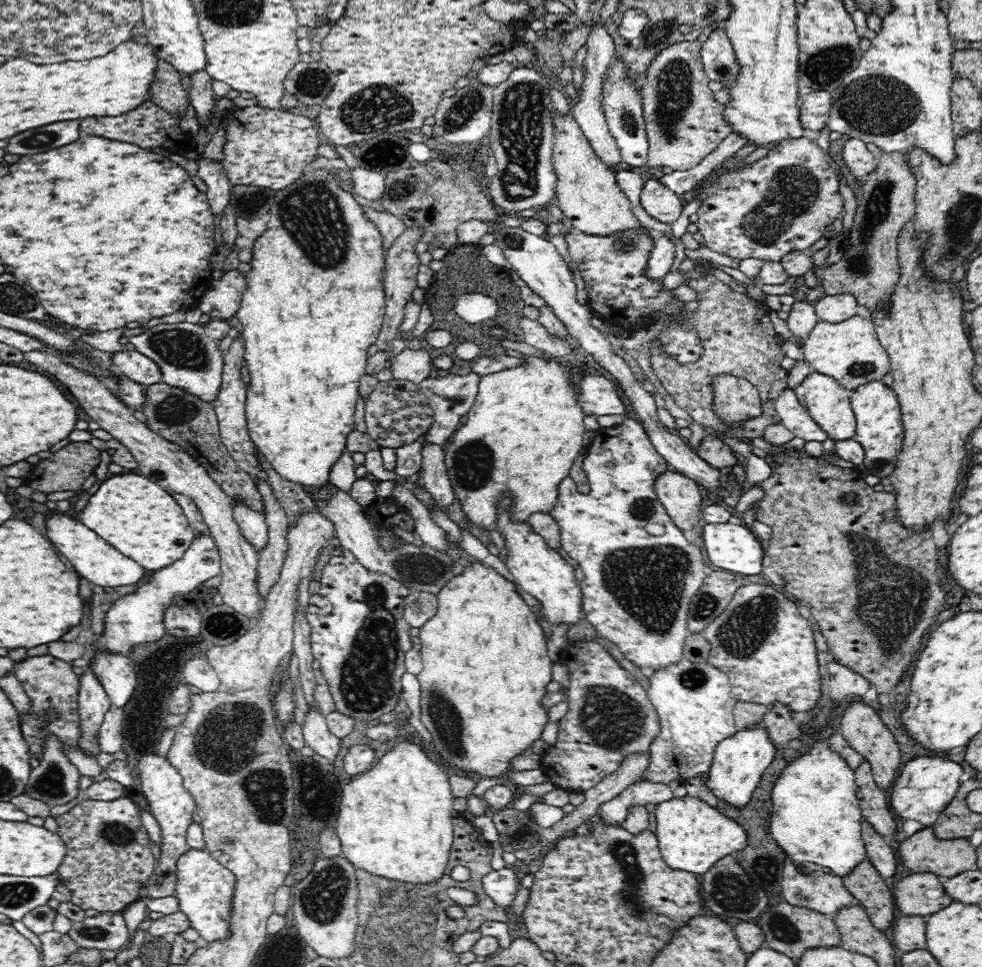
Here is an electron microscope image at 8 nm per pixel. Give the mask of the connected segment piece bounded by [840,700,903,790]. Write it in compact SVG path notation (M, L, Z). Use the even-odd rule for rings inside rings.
M863 700L851 701L842 714L840 733L850 743L850 747L858 751L863 759L870 763L876 784L883 790L887 790L891 788L896 778L896 772L898 772L900 764L903 763L900 760L902 752L900 752L900 746L894 740L892 732L882 722L876 711L876 704L865 703Z

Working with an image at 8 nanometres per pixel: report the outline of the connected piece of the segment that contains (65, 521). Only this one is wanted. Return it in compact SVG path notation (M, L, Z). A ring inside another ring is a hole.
M54 511L46 515L46 534L56 544L56 548L74 564L80 575L92 586L126 586L136 585L144 576L144 569L135 560L124 556L116 548L112 548L106 540L102 540L96 532L87 528L79 520L74 520L66 512Z

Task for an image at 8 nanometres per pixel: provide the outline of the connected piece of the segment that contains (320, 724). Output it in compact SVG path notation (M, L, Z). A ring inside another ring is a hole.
M318 704L308 707L301 727L303 728L305 744L334 764L338 751L341 748L340 739L328 730L326 717L318 708Z

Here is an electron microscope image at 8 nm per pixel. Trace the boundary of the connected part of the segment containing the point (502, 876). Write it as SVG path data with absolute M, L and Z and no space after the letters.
M506 867L486 874L482 878L482 885L486 894L502 909L511 906L521 887L513 870Z

